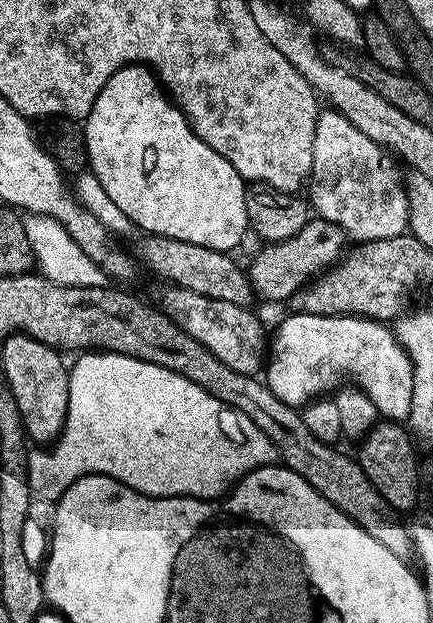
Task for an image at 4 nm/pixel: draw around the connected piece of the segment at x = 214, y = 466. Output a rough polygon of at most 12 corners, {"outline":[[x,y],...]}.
{"outline":[[99,350],[69,368],[57,501],[85,475],[213,499],[279,458],[244,412]]}

